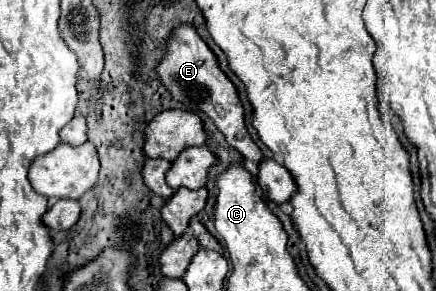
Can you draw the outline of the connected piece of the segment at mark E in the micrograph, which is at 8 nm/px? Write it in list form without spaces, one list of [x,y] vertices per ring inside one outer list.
[[[185,24],[175,30],[175,36],[171,36],[171,44],[167,46],[167,56],[159,64],[157,72],[159,72],[163,86],[171,92],[171,96],[191,110],[201,108],[215,122],[215,126],[225,134],[229,146],[233,146],[243,158],[253,160],[255,164],[259,164],[263,160],[259,146],[251,140],[251,136],[245,128],[245,108],[239,100],[239,94],[237,94],[233,82],[219,68],[215,54],[199,38],[199,34],[193,26]]]

